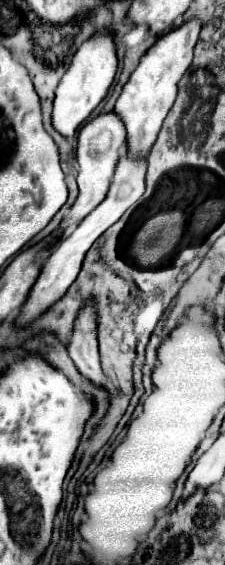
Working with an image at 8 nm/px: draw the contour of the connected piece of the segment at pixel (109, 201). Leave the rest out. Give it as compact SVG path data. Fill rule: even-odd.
M124 146L124 150L120 152L120 162L116 164L116 174L112 176L112 190L108 190L108 198L104 198L104 202L100 202L100 206L96 206L96 210L92 210L92 214L88 214L88 218L84 218L84 222L80 222L80 226L68 238L64 238L60 248L56 248L52 252L52 256L44 262L42 272L40 272L36 284L32 286L28 300L26 300L24 308L20 310L20 316L18 316L20 324L34 320L48 306L52 306L56 302L56 298L64 296L68 286L76 280L88 248L96 242L96 238L100 234L104 234L112 226L112 222L116 222L144 194L144 176L146 176L146 168L148 168L146 164L148 164L146 156L132 156L132 154L128 154L128 146Z

